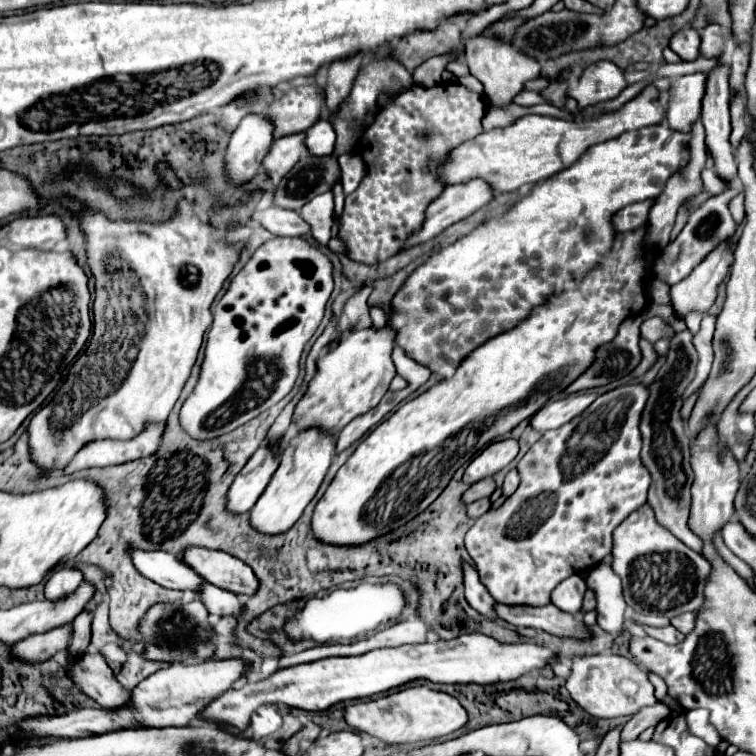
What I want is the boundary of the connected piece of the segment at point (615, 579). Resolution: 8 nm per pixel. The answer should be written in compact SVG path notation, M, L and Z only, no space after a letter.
M596 565L586 577L586 583L590 589L596 591L598 625L612 635L620 635L624 631L624 611L626 611L620 577L610 567Z

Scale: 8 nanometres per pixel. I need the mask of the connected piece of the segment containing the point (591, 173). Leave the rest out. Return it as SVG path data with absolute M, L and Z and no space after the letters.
M662 121L662 125L638 129L638 133L622 133L618 141L594 145L572 169L562 169L562 173L548 177L502 217L484 221L468 235L440 249L406 279L404 287L392 299L394 313L390 325L396 329L396 345L430 371L440 371L444 365L458 367L472 349L514 327L520 319L528 317L534 307L546 303L550 295L562 293L570 283L588 273L594 261L610 251L616 233L610 225L610 217L630 203L656 199L664 191L670 175L678 169L684 153L686 137L674 133L666 121Z

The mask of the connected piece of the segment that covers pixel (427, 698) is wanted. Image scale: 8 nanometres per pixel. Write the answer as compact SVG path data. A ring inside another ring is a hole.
M412 685L392 695L346 707L344 719L356 731L364 731L388 745L416 745L446 737L468 723L468 713L454 695L434 691L428 685Z

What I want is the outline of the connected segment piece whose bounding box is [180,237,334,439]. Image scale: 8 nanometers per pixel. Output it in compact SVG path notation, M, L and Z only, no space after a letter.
M274 237L254 251L248 263L232 277L212 311L212 327L206 341L200 381L180 411L180 425L190 437L220 437L268 411L292 391L300 371L300 355L324 317L332 287L330 259L302 237Z

